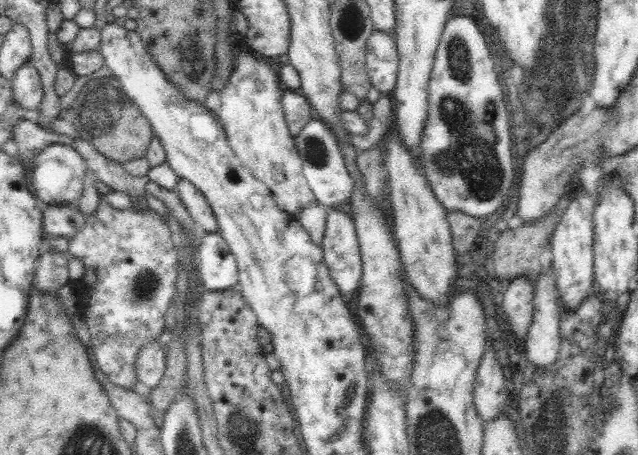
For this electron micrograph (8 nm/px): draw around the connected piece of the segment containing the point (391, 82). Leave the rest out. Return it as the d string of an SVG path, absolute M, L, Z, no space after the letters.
M384 32L372 33L367 39L365 61L372 86L381 95L392 95L399 67L396 38Z

